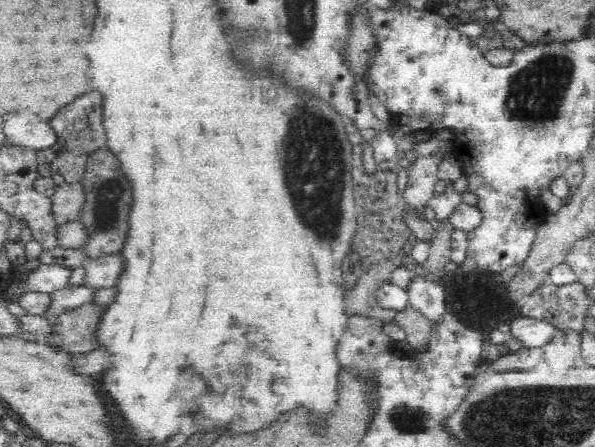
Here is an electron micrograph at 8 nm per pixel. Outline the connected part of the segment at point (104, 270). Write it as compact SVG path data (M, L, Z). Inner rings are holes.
M119 251L96 258L86 258L82 265L85 266L85 284L99 290L117 285L121 271L125 269L125 258Z

